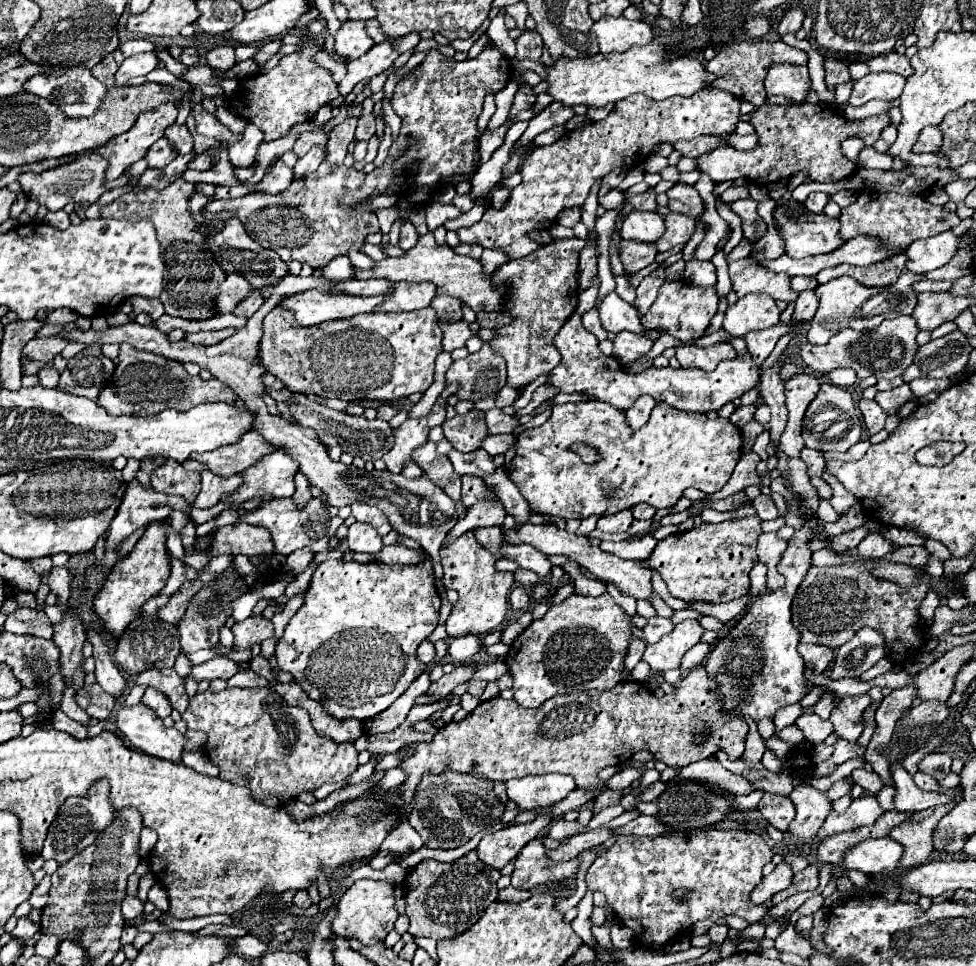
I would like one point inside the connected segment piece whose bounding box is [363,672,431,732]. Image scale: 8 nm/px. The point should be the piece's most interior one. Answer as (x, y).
(389, 719)

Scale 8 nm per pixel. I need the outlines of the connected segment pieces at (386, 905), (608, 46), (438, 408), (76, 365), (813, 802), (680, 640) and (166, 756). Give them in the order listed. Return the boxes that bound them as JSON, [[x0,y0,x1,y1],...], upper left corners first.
[[331,880,399,944],[591,16,653,56],[383,386,457,474],[57,342,117,400],[789,786,833,844],[643,620,703,670],[117,704,187,762]]

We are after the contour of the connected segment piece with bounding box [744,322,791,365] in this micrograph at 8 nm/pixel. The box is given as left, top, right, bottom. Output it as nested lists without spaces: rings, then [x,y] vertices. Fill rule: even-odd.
[[[781,322],[775,324],[769,330],[755,330],[745,335],[744,340],[747,345],[747,350],[751,354],[754,362],[761,365],[767,356],[773,352],[777,340],[787,334],[791,330],[791,326],[783,326]],[[753,348],[753,350],[751,350]]]

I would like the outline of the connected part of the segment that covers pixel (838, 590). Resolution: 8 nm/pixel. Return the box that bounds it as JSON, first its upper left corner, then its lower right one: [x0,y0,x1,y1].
[791,566,927,666]

